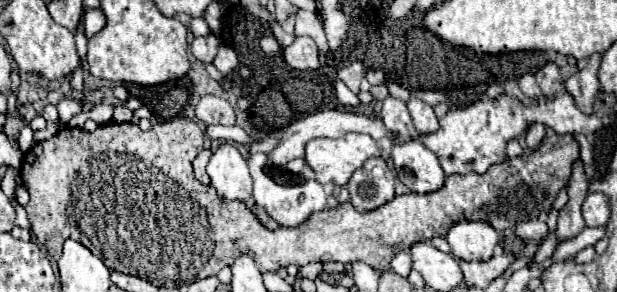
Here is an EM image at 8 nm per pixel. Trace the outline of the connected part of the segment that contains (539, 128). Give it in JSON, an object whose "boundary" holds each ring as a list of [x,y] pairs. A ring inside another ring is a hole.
{"boundary":[[[532,124],[532,128],[526,134],[526,144],[528,144],[530,150],[536,150],[542,144],[544,132],[546,132],[546,128],[542,124]]]}

